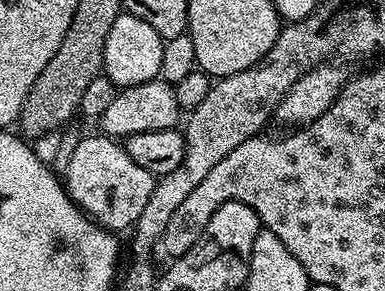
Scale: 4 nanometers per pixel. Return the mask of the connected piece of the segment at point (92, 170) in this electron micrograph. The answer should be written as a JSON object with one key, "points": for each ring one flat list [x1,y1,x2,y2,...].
{"points":[[96,134,83,136,73,151,65,175,65,187,72,202,86,212,100,228,108,230,130,229,141,218,149,194,153,194,156,177,145,166,137,166,129,158,126,147,118,139]]}

